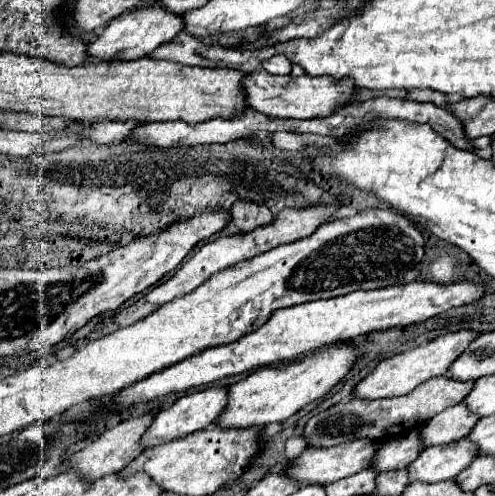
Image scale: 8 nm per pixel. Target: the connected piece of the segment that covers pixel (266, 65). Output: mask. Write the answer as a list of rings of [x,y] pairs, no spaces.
[[[275,55],[267,61],[261,63],[265,71],[273,73],[273,75],[289,75],[291,73],[291,61],[285,55]]]

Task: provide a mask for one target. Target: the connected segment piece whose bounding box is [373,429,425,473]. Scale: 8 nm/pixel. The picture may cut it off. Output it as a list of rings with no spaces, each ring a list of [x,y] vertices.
[[[413,429],[403,437],[395,437],[387,445],[383,445],[375,455],[373,469],[377,469],[379,473],[385,473],[389,469],[403,469],[411,461],[415,461],[415,457],[419,457],[419,451],[423,449],[423,439],[419,437],[419,431]]]

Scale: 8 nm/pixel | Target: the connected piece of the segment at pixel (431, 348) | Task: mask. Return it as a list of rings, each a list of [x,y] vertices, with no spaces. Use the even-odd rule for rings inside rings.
[[[457,331],[457,333],[447,333],[441,335],[437,339],[433,339],[431,343],[419,345],[415,349],[403,351],[391,359],[381,361],[373,373],[369,373],[357,387],[355,387],[355,397],[361,399],[381,399],[381,397],[395,397],[395,395],[407,395],[411,393],[417,385],[421,385],[423,381],[435,377],[435,375],[445,375],[447,369],[451,367],[451,363],[455,361],[455,357],[459,357],[459,353],[463,353],[467,349],[467,345],[479,337],[477,331]]]

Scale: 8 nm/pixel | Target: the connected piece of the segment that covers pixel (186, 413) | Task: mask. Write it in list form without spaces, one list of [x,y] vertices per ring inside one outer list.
[[[209,387],[209,389],[195,391],[191,395],[177,399],[171,407],[157,413],[151,427],[143,435],[143,445],[145,447],[161,445],[161,443],[167,443],[167,441],[173,441],[173,439],[179,439],[179,437],[185,437],[189,433],[195,433],[195,431],[209,427],[219,417],[219,413],[227,407],[227,397],[229,397],[227,387]]]

